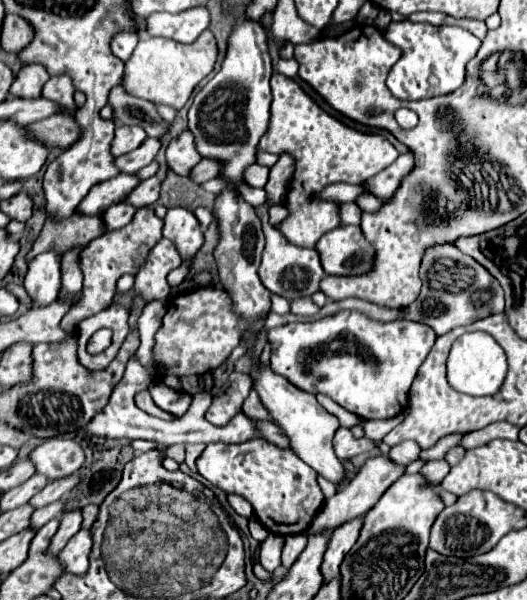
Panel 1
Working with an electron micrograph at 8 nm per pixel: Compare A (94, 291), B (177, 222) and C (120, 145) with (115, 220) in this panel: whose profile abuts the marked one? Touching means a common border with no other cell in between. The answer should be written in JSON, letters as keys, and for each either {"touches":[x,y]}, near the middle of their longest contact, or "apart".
{"A":{"touches":[124,225]},"B":"apart","C":"apart"}

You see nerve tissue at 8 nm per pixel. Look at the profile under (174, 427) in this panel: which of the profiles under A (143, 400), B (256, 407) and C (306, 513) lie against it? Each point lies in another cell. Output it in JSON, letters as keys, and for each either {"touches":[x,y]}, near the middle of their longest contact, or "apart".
{"A":{"touches":[149,413]},"B":{"touches":[247,415]},"C":{"touches":[235,442]}}

